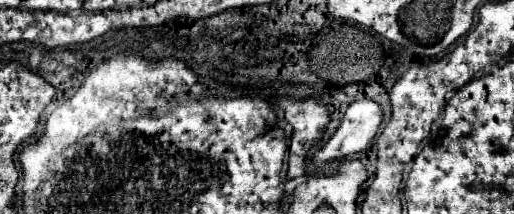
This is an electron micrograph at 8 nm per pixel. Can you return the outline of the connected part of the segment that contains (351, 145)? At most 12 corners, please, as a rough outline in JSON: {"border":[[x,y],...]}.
{"border":[[352,102],[332,138],[314,152],[322,166],[364,152],[382,110]]}

